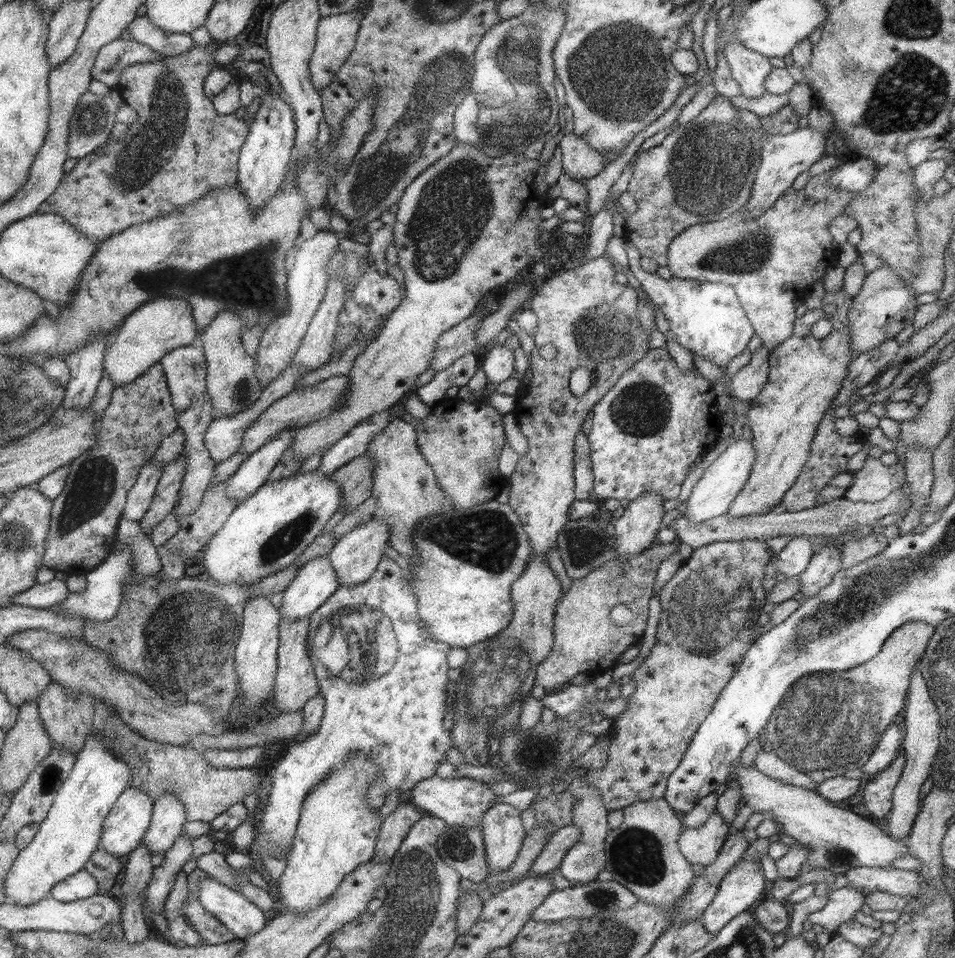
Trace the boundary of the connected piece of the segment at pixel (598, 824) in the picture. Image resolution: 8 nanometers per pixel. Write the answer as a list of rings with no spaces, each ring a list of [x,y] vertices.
[[[586,773],[577,780],[571,780],[571,784],[565,789],[565,792],[571,794],[578,800],[576,806],[572,809],[572,824],[579,829],[577,842],[567,849],[558,866],[560,875],[575,885],[583,885],[596,881],[600,871],[605,869],[605,837],[609,833],[607,829],[608,811],[603,807],[600,795],[596,789],[588,786],[586,782]]]

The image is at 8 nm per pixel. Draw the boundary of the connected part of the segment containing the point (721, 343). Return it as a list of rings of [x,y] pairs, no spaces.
[[[624,239],[624,250],[627,253],[627,269],[639,281],[639,289],[650,301],[659,307],[669,325],[669,338],[691,354],[703,356],[705,360],[724,369],[732,358],[745,350],[753,336],[745,311],[739,305],[734,289],[729,284],[680,280],[671,277],[668,280],[644,272],[640,268],[640,254],[633,242]]]

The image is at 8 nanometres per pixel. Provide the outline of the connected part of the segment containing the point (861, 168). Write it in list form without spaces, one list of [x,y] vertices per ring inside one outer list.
[[[859,157],[857,160],[845,162],[830,170],[829,184],[833,188],[857,193],[867,188],[867,185],[873,181],[877,166],[871,159]]]

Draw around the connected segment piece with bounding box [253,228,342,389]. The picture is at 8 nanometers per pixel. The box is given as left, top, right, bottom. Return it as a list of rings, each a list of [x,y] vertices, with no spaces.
[[[330,229],[319,230],[312,238],[300,240],[298,250],[295,254],[293,268],[287,272],[286,295],[288,298],[287,312],[274,319],[267,325],[263,335],[259,338],[258,348],[255,356],[257,366],[255,366],[255,378],[262,389],[267,387],[269,382],[277,378],[277,375],[291,363],[295,351],[299,348],[299,343],[305,335],[307,326],[310,324],[313,314],[320,306],[321,300],[328,284],[326,265],[332,256],[333,250],[338,248],[338,241],[342,235],[335,234]]]

